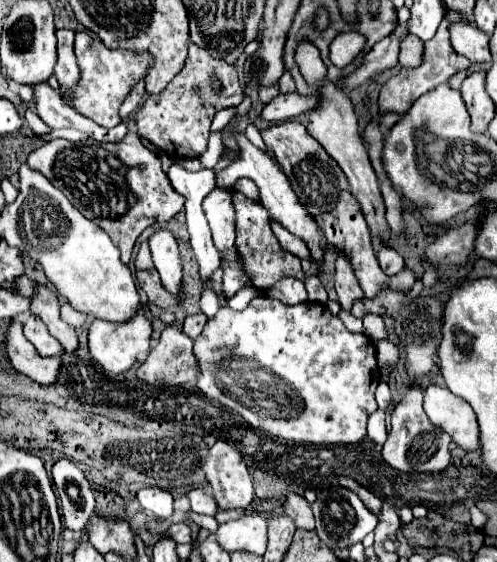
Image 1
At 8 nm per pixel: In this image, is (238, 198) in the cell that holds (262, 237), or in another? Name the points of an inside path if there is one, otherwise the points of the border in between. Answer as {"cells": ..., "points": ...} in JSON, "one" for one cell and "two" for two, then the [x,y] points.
{"cells":"one","points":[[260,224]]}

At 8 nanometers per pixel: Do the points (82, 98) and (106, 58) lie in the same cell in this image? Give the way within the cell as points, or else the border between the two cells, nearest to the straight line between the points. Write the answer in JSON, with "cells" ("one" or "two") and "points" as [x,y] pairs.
{"cells":"one","points":[[88,98],[111,75]]}

